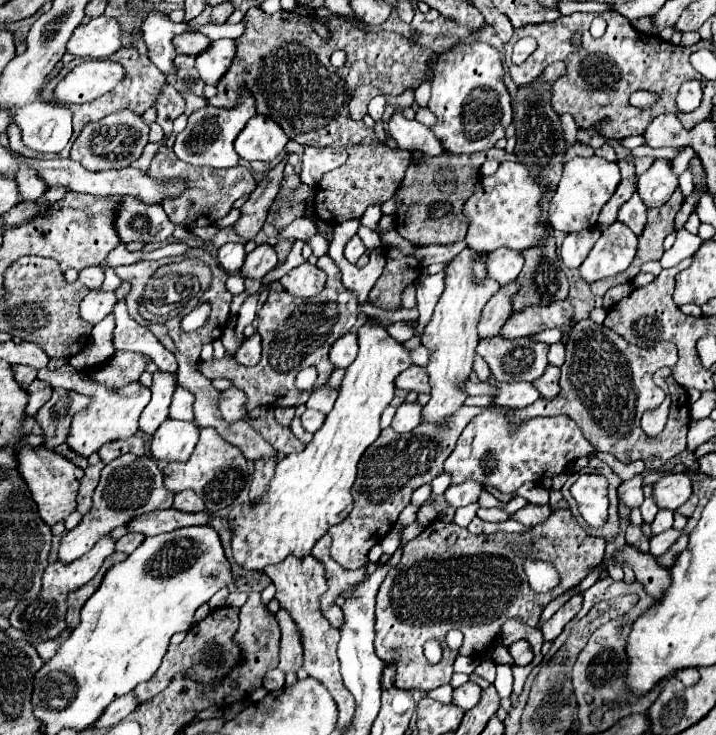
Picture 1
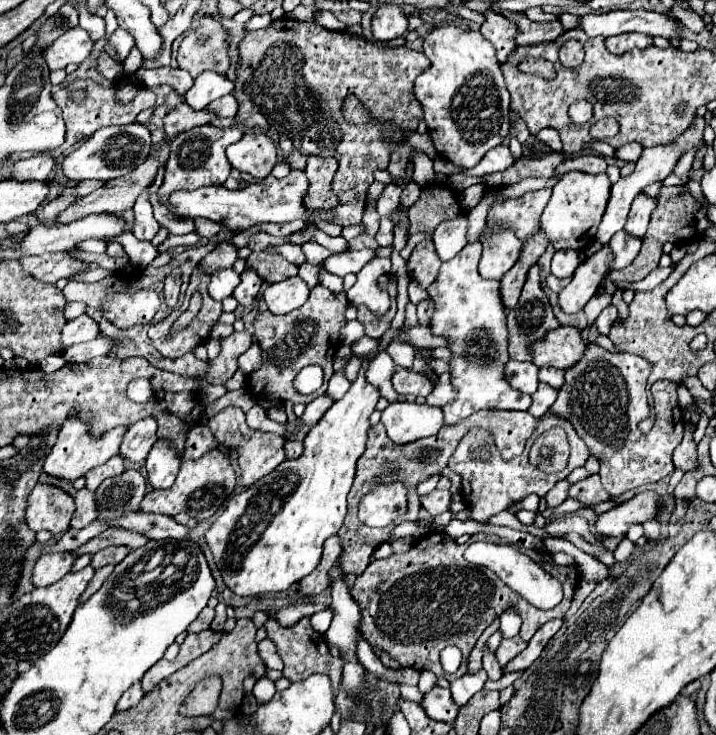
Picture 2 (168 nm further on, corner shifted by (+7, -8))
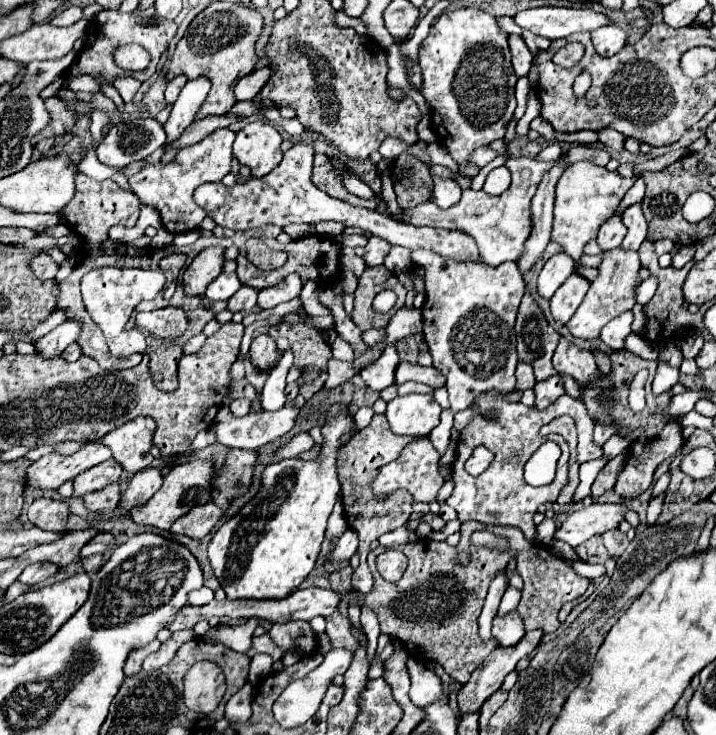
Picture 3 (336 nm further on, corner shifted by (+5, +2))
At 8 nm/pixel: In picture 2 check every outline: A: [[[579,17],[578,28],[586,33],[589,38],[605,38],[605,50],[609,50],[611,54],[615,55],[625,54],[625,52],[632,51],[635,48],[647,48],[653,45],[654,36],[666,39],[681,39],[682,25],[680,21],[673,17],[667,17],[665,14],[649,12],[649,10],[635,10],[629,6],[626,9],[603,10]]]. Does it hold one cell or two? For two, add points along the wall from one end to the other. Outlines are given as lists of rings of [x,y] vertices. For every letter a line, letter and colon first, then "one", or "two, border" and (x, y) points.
A: two, border (652, 37), (644, 33), (627, 32), (608, 36), (605, 39)

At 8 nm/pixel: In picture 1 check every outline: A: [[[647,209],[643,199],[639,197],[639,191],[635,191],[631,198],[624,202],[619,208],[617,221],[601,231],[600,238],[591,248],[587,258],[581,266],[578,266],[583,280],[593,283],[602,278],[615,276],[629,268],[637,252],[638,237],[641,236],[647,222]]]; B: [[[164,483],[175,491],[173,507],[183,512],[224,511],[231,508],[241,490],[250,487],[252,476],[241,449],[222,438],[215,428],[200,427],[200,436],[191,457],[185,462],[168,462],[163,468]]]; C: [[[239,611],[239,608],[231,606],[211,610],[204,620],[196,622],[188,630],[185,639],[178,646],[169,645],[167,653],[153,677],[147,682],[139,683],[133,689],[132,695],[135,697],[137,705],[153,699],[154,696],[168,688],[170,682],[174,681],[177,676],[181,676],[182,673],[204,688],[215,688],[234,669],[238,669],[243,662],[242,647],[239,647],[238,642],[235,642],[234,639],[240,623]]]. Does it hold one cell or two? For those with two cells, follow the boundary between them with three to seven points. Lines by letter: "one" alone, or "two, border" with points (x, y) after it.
A: two, border (618, 219), (628, 227), (638, 236)
B: two, border (176, 493), (182, 489), (192, 489), (206, 508)
C: one

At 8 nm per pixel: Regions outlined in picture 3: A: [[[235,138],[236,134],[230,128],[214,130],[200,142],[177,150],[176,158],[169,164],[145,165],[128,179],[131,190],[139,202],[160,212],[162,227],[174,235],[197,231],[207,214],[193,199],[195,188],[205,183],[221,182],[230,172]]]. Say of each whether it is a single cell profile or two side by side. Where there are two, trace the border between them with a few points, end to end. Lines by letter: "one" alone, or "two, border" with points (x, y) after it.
A: one

